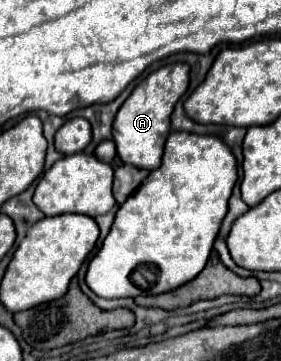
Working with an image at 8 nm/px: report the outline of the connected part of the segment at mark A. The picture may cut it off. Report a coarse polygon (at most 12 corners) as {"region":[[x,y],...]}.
{"region":[[186,63],[150,73],[122,103],[112,139],[122,163],[160,165]]}

